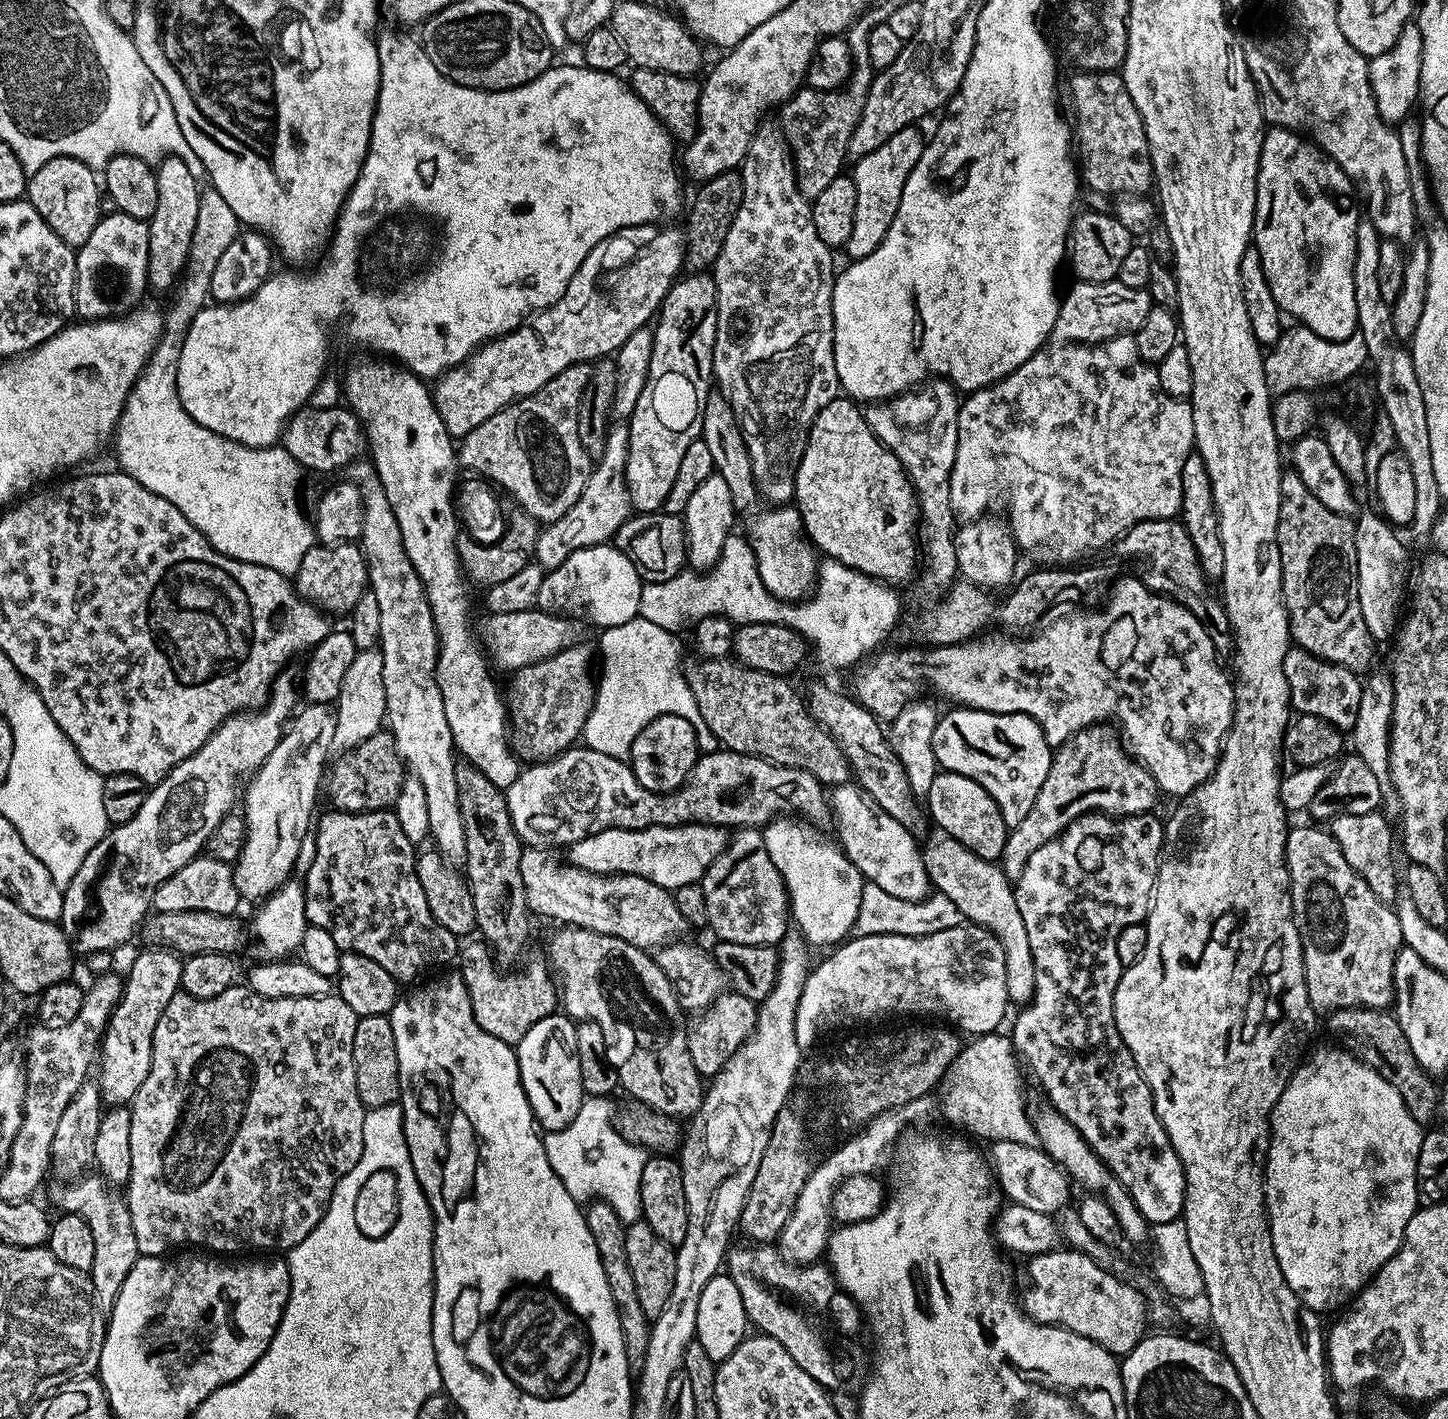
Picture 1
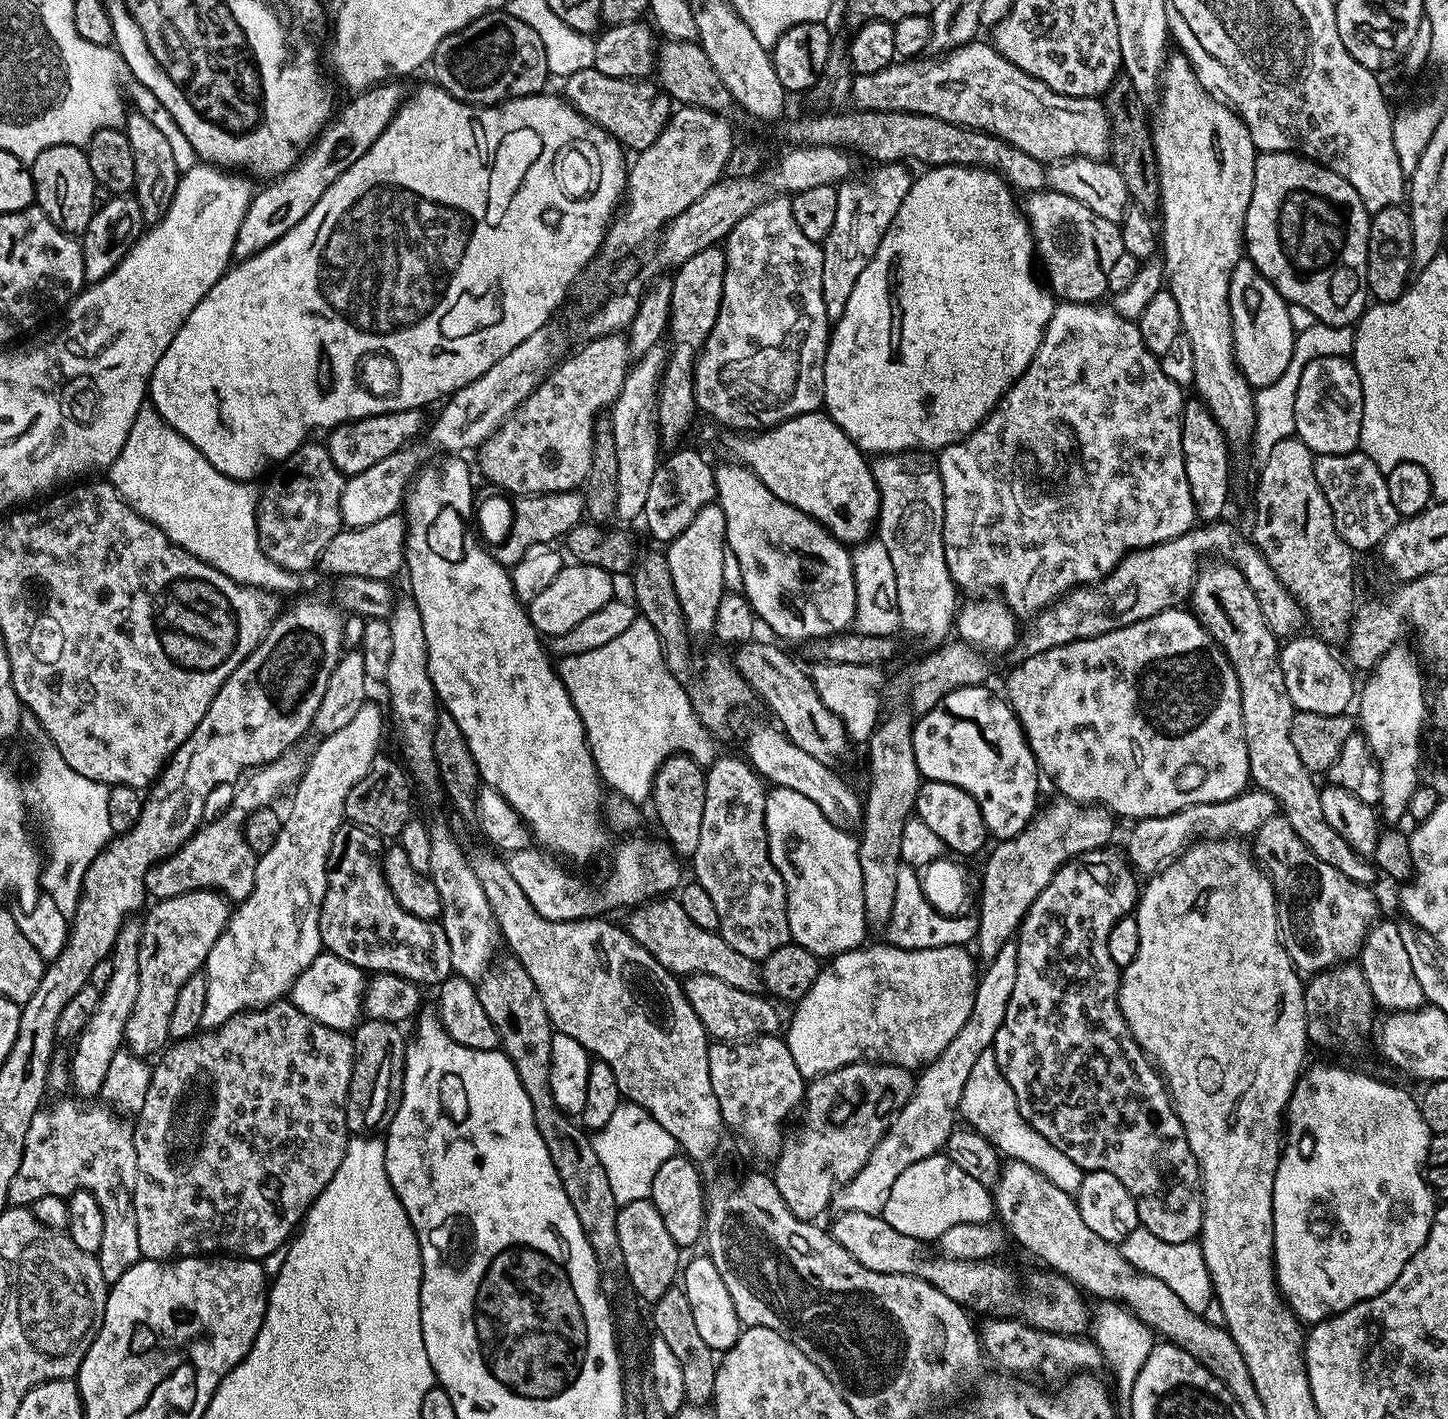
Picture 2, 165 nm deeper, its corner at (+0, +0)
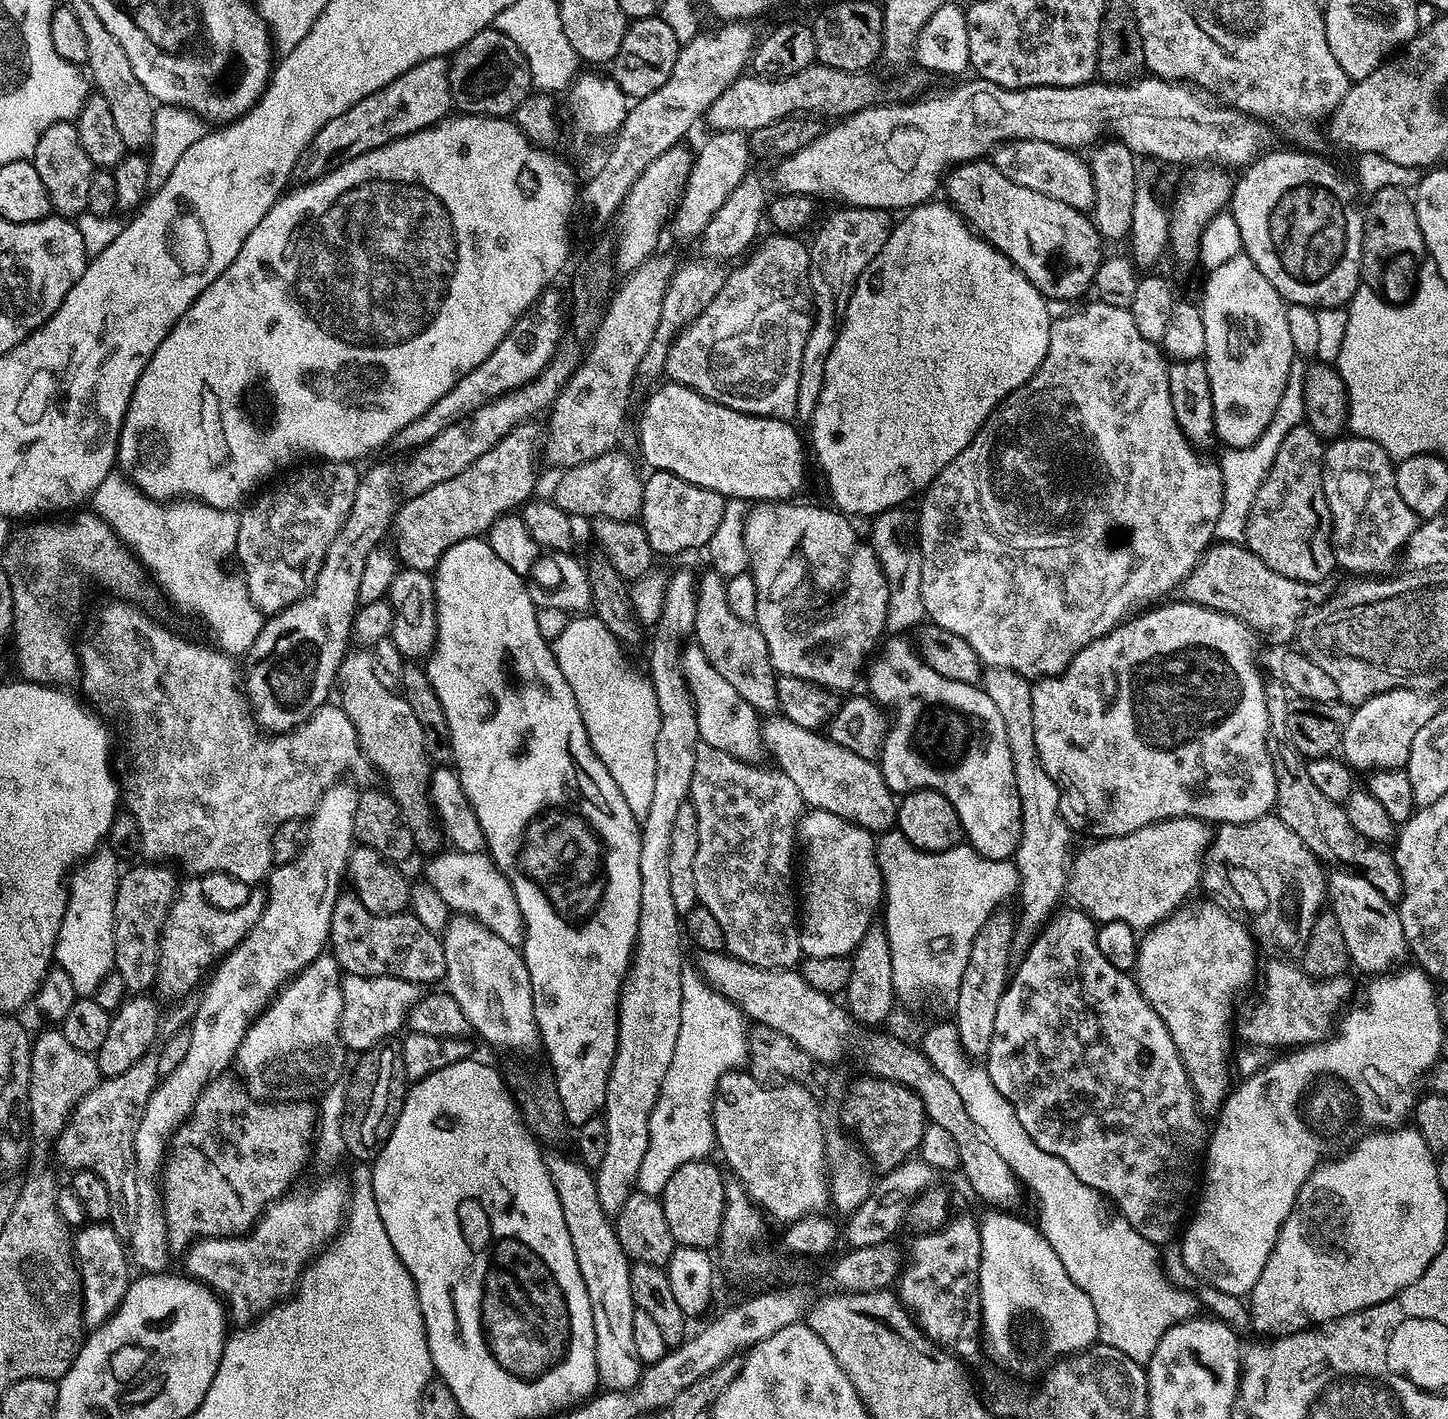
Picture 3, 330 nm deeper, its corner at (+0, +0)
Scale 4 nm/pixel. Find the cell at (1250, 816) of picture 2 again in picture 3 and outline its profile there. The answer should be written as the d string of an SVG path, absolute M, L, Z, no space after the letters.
M1176 816L1130 834L1097 839L1085 852L1075 853L1068 874L1067 899L1100 924L1126 922L1137 930L1153 928L1189 899L1196 884L1198 888L1211 841L1209 823L1195 816Z

